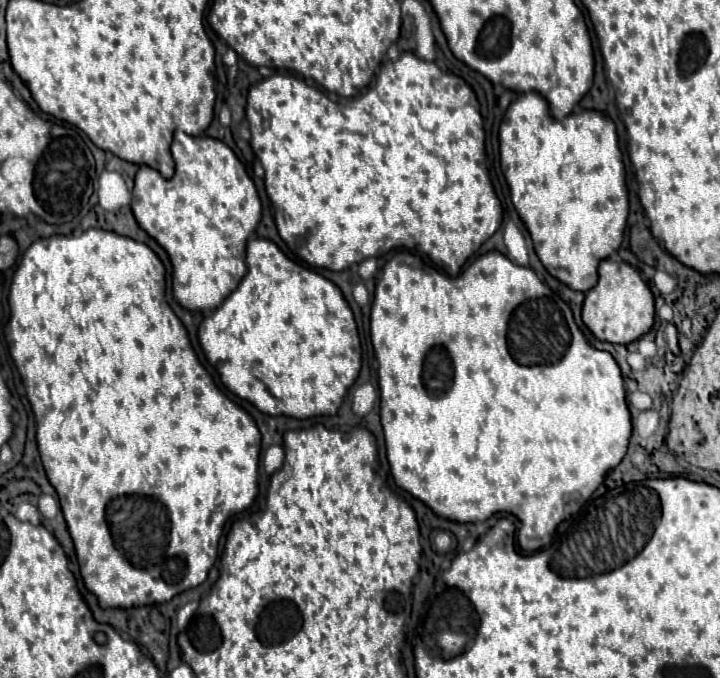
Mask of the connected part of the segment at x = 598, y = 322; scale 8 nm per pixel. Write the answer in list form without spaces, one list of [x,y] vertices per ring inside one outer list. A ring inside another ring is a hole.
[[[604,259],[598,267],[598,283],[586,293],[582,321],[600,341],[628,345],[646,335],[654,323],[654,297],[640,273],[624,261]]]

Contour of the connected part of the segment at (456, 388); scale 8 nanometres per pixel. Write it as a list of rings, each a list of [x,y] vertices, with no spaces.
[[[408,251],[396,253],[382,269],[382,277],[376,281],[374,303],[370,311],[370,341],[380,363],[378,387],[380,387],[380,423],[386,439],[386,457],[394,483],[426,503],[438,517],[456,523],[486,521],[494,513],[512,513],[520,521],[518,545],[526,553],[540,551],[552,541],[552,535],[564,519],[574,515],[588,497],[598,489],[608,471],[612,471],[628,449],[632,435],[630,411],[626,405],[626,389],[622,373],[610,353],[598,351],[584,339],[582,331],[574,323],[570,307],[554,295],[532,269],[514,265],[498,251],[480,255],[464,273],[448,277],[432,271],[422,263],[422,257]]]

